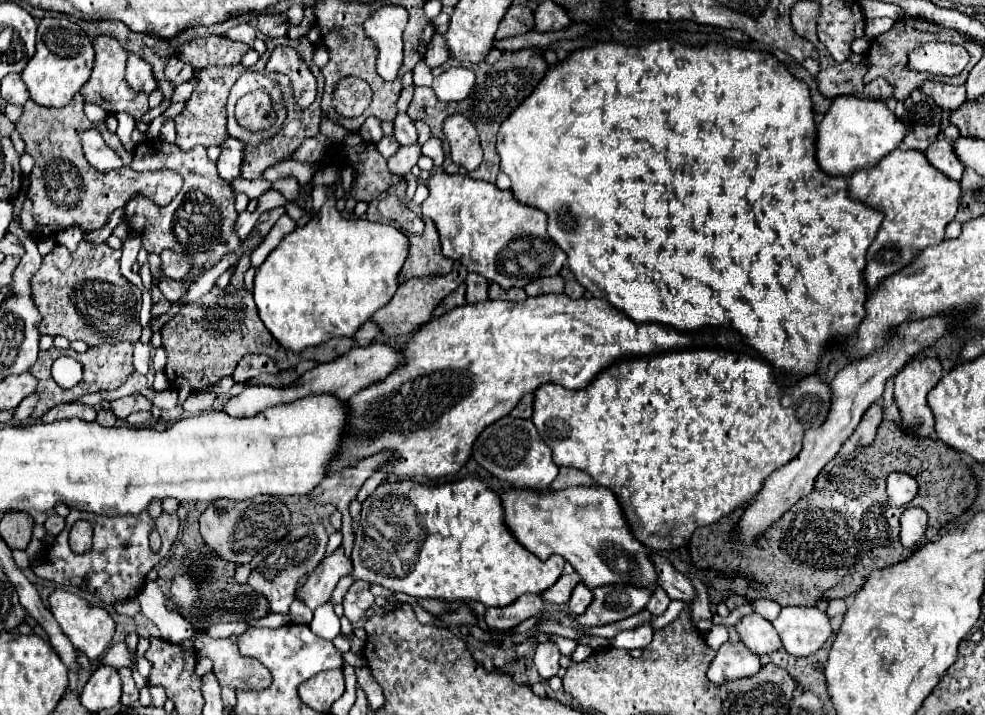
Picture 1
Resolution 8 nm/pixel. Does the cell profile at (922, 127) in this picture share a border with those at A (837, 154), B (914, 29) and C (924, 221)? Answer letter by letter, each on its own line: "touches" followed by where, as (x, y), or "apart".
A: touches (906, 129)
B: touches (910, 93)
C: touches (912, 149)

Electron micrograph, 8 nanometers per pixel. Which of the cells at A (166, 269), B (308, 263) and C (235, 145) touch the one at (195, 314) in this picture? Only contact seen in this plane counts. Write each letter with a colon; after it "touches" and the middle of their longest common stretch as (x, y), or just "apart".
A: apart
B: touches (267, 328)
C: apart

